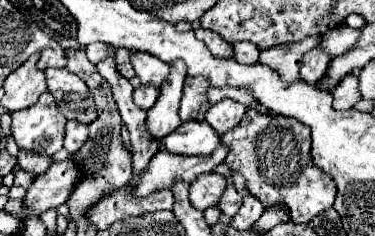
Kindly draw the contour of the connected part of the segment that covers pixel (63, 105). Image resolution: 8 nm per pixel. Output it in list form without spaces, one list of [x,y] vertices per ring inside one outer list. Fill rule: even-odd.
[[[47,69],[47,87],[57,101],[57,107],[67,119],[77,119],[85,125],[97,119],[97,107],[87,85],[67,69]]]

